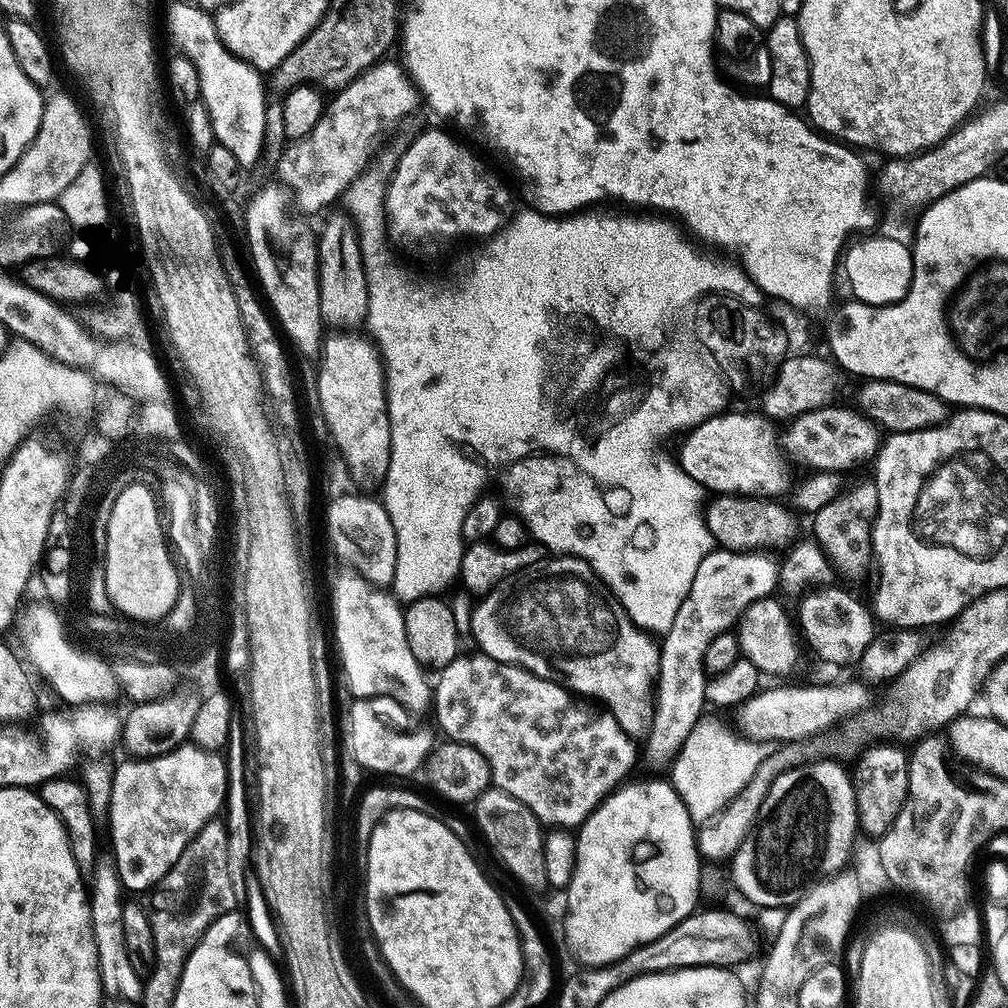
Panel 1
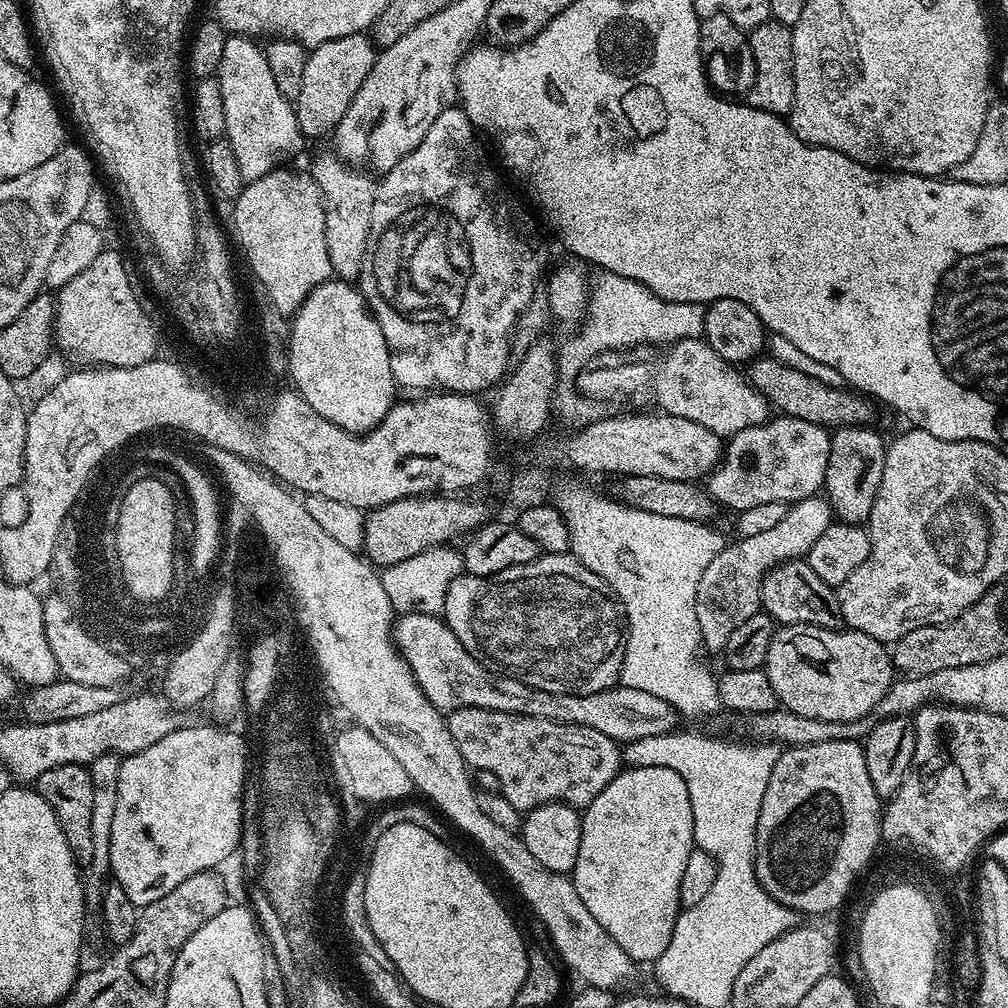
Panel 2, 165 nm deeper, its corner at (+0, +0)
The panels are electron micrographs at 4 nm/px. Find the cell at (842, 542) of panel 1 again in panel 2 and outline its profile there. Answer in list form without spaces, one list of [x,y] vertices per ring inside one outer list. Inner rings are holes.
[[[855,424],[849,428],[838,428],[831,433],[832,441],[830,442],[830,454],[828,455],[828,465],[826,466],[826,478],[824,479],[823,491],[826,493],[826,499],[828,505],[832,507],[833,517],[837,521],[845,524],[859,524],[863,525],[868,519],[868,515],[872,512],[874,506],[874,498],[878,494],[878,486],[882,482],[882,470],[884,469],[884,463],[886,462],[886,440],[883,440],[878,433],[875,432],[875,427],[872,426],[861,426]]]

